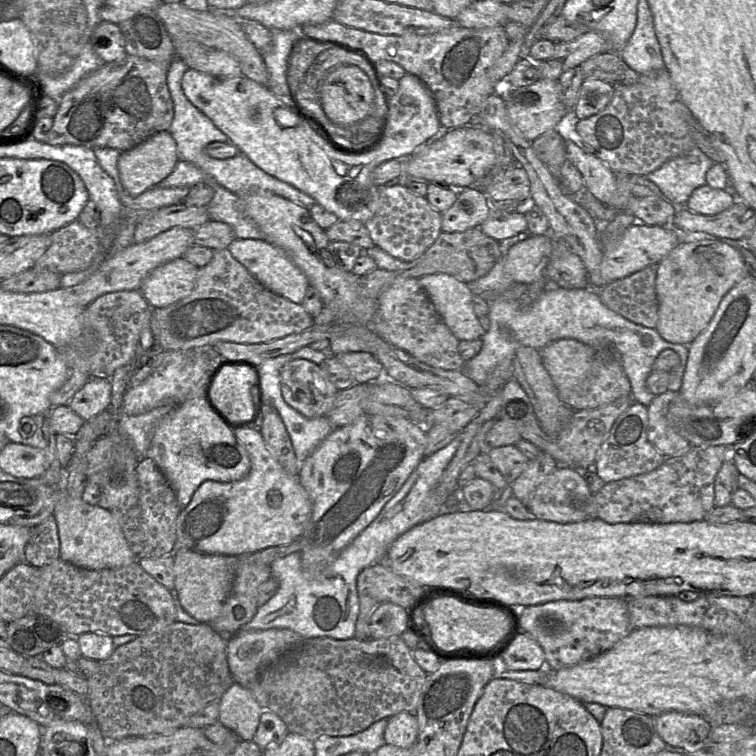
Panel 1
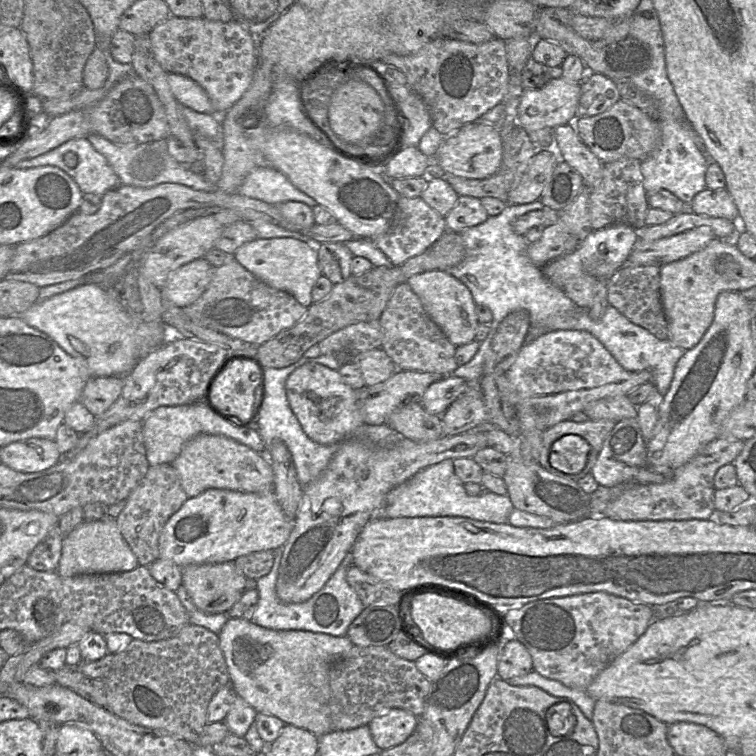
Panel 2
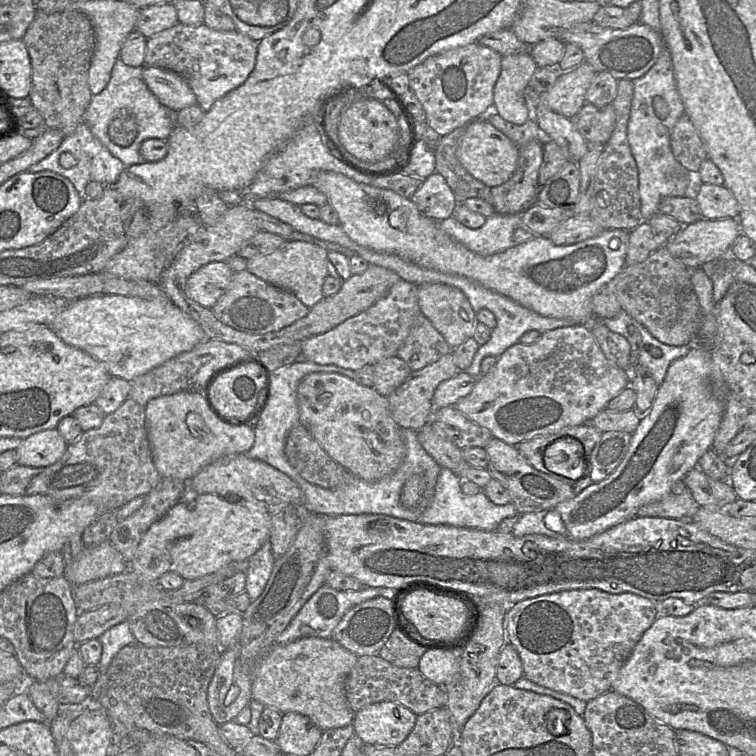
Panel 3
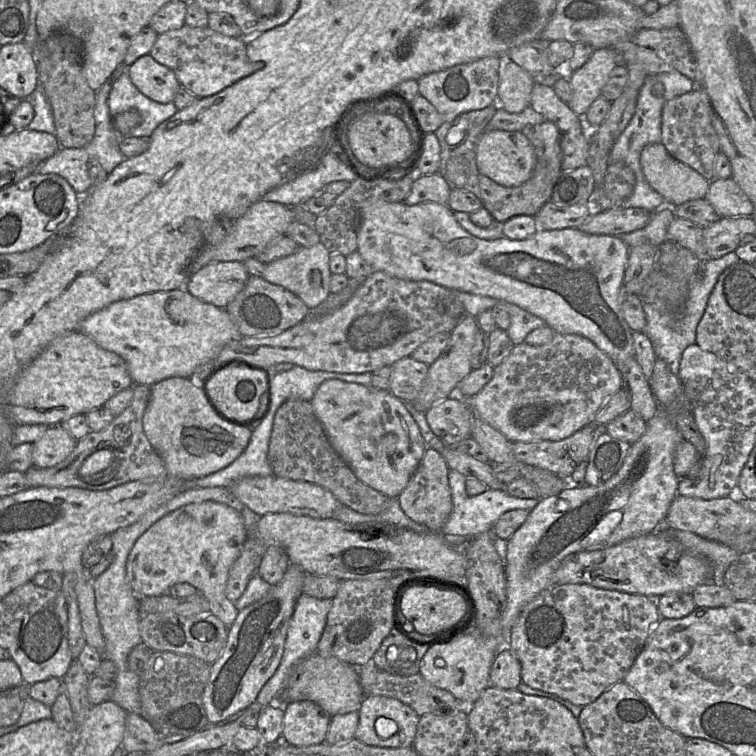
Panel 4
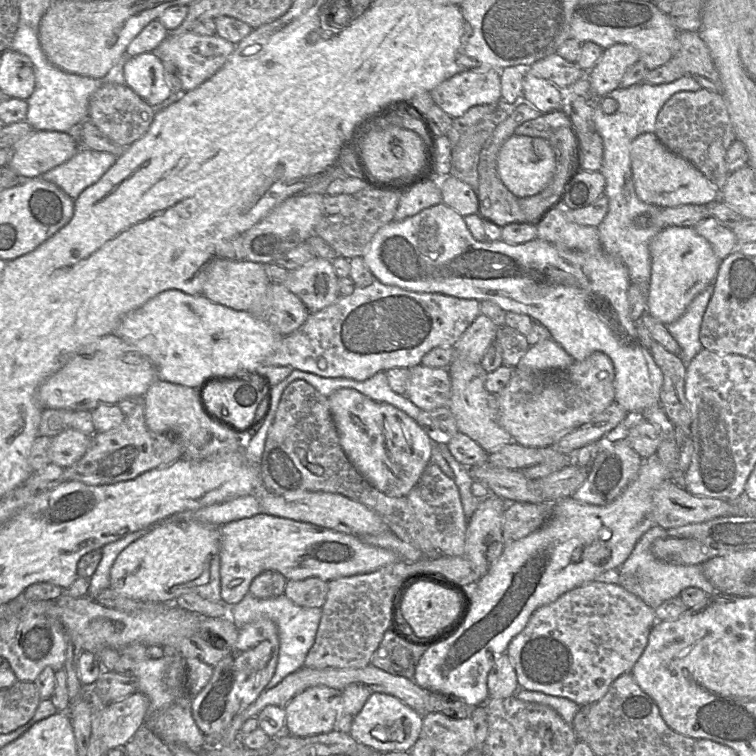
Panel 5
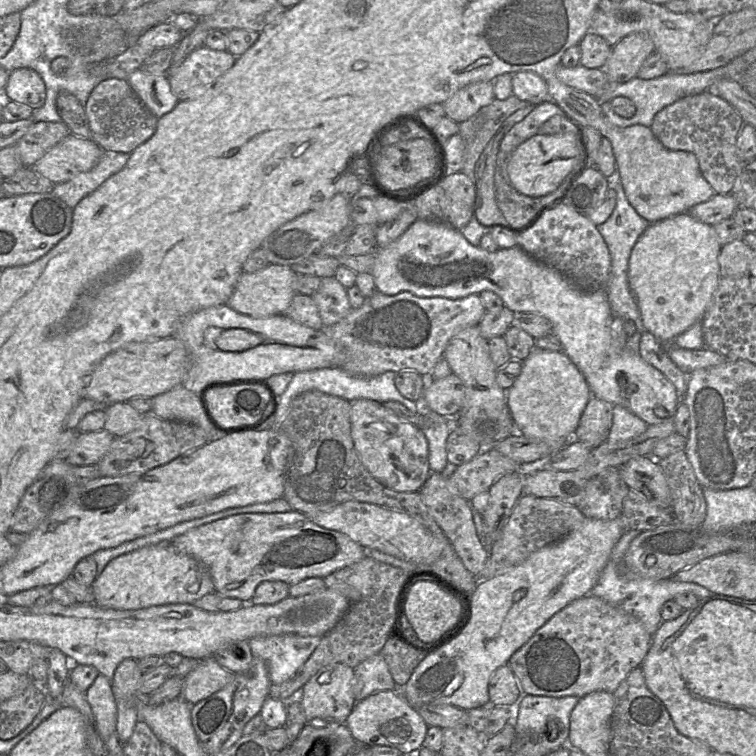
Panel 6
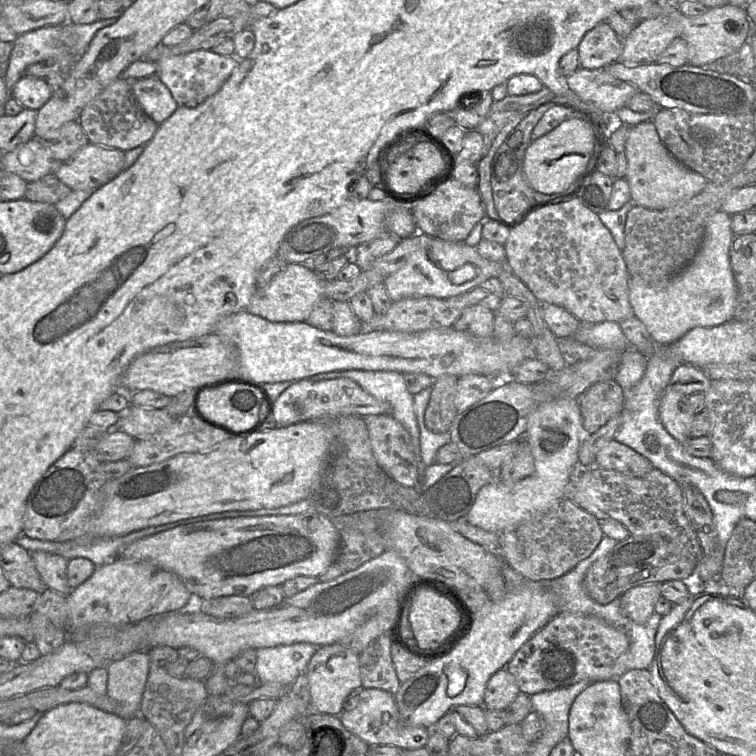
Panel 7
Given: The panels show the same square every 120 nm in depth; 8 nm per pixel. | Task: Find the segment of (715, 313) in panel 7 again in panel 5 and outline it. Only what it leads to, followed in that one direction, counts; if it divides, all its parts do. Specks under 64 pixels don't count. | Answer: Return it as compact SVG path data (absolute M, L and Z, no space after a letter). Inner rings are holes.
M669 226L661 229L651 240L649 250L651 275L647 289L647 311L667 325L681 317L693 299L716 279L721 260L694 227Z

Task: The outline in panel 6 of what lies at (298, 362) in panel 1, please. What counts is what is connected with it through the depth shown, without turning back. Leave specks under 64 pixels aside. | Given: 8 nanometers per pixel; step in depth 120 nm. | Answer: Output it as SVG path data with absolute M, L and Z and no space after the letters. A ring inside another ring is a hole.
M366 399L349 402L351 436L364 467L375 479L392 490L419 491L431 474L428 443L421 429L402 420L381 403Z

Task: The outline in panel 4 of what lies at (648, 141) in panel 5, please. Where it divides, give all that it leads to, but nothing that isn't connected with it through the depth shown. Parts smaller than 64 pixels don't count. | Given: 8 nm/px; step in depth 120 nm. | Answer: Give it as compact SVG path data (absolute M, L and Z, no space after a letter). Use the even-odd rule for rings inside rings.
M662 143L645 146L640 164L646 181L671 207L705 199L710 181L672 157Z

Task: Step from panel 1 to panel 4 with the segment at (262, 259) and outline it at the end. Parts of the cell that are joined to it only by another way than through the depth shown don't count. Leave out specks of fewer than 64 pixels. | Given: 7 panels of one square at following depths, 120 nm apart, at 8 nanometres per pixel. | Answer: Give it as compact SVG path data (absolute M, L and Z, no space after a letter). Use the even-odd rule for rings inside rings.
M320 242L311 247L300 247L295 253L266 264L262 278L292 292L309 308L313 309L330 294L332 276L329 268L330 253Z

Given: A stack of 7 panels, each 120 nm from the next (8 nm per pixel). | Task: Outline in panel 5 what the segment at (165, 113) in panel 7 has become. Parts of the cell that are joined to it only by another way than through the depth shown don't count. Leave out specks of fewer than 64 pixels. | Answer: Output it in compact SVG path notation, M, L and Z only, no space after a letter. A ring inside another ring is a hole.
M145 52L128 58L124 65L126 85L150 106L168 99L172 90L165 79L162 60L156 52Z

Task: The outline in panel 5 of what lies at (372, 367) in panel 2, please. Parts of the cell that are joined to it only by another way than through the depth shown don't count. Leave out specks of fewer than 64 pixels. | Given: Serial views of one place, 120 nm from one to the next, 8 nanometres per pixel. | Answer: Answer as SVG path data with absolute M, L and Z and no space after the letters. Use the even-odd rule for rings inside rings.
M419 364L410 368L406 396L421 410L434 410L449 404L451 379L447 368Z

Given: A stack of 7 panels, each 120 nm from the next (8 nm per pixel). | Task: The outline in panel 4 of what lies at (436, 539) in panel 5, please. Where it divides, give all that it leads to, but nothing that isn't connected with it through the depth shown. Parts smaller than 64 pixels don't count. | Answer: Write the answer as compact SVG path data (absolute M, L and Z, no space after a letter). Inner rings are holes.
M427 447L416 471L397 498L403 512L431 532L440 532L452 512L448 473L449 468L441 453Z

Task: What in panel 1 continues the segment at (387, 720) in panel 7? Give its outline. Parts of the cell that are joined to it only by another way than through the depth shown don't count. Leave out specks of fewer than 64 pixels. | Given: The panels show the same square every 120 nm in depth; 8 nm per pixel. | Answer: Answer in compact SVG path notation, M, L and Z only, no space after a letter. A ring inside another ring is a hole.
M400 712L390 718L384 730L386 744L400 748L415 745L418 738L418 721L414 713Z

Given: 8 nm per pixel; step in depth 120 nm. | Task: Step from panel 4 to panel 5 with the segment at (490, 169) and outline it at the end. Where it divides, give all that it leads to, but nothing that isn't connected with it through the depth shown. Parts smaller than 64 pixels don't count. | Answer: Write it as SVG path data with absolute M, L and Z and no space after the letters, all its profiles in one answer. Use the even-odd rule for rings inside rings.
M510 136L502 145L497 160L499 177L506 188L518 198L540 193L551 181L556 167L555 153L543 138Z

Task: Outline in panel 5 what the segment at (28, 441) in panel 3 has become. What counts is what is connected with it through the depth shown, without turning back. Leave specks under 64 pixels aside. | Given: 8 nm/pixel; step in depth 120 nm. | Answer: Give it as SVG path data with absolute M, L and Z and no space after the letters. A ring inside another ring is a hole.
M68 428L54 436L49 449L52 464L68 467L76 463L88 450L91 437L74 429Z

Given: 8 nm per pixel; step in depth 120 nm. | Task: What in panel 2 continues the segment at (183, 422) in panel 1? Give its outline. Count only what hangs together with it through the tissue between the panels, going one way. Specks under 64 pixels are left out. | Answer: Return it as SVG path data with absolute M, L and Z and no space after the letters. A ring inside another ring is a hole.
M199 434L193 437L171 465L177 471L188 497L195 497L210 488L274 493L274 474L267 456L222 435Z

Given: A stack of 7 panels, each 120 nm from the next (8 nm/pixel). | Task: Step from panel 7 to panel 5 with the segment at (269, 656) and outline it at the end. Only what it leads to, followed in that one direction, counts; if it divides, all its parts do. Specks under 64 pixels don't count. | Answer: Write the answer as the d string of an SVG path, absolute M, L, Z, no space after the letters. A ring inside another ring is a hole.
M247 593L240 602L232 604L232 608L229 610L229 616L230 620L238 629L245 624L261 619L269 619L275 623L279 638L279 654L274 675L266 686L266 690L268 690L274 688L286 676L304 666L305 658L316 638L322 616L322 609L321 607L304 607L297 605L284 594L274 598L259 599Z

